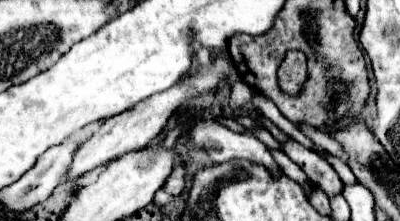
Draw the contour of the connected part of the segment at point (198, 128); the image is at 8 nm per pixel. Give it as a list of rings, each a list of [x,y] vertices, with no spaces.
[[[194,121],[190,139],[210,155],[212,163],[246,159],[264,165],[274,177],[284,175],[270,149],[250,133],[236,133],[216,121]]]

